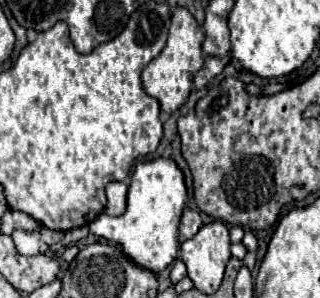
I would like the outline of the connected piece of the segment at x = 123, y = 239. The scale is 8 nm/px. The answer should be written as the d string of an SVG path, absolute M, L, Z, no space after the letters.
M170 158L144 160L134 166L132 184L128 188L126 212L118 218L100 214L92 224L88 224L88 228L96 236L120 244L124 254L142 268L158 272L170 266L178 254L178 222L186 200L188 192L184 184L184 174L174 160Z

